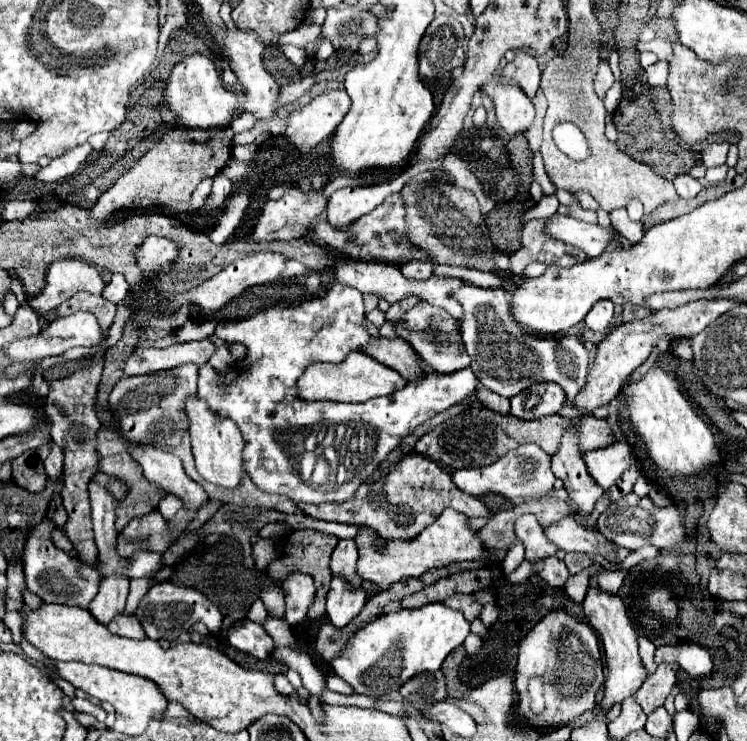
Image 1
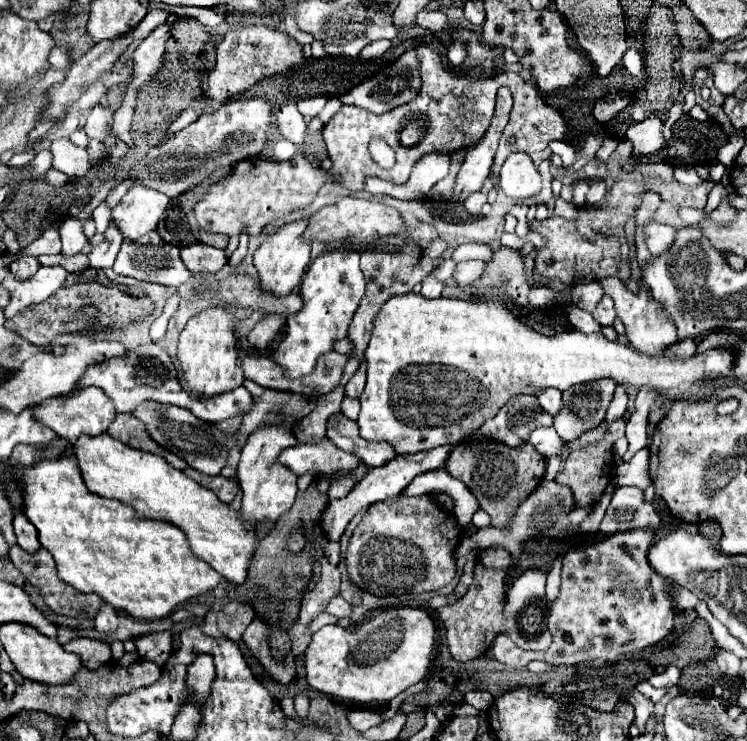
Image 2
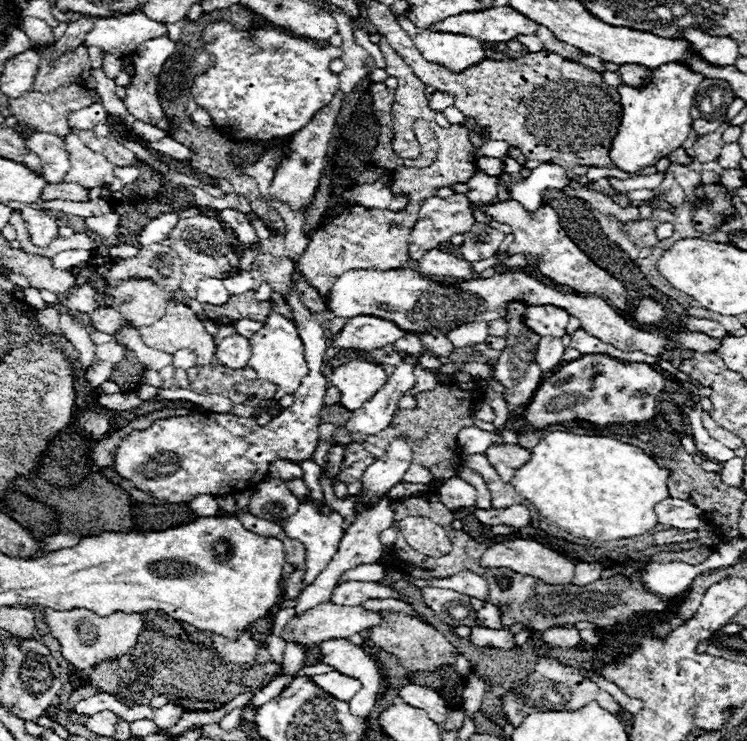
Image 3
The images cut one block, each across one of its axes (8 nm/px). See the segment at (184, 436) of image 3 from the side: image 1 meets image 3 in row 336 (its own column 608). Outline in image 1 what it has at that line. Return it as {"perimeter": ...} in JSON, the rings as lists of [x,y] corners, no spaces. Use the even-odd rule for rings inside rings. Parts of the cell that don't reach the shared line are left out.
{"perimeter":[[[600,300],[600,304],[594,304],[594,308],[588,312],[588,316],[584,318],[586,326],[594,332],[604,332],[608,330],[612,316],[614,316],[614,304],[610,300]]]}

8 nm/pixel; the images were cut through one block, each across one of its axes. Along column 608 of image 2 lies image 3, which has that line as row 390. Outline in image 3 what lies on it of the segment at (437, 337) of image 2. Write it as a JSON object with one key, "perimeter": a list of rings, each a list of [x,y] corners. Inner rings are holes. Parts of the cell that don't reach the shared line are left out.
{"perimeter":[[[360,360],[342,364],[328,376],[328,382],[340,390],[342,406],[348,410],[360,408],[386,384],[386,380],[388,376],[378,364]]]}

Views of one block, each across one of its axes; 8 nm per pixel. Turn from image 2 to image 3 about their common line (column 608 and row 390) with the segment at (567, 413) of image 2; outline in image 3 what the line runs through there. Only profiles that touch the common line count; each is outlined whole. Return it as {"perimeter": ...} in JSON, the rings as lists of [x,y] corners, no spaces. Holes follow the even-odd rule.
{"perimeter":[[[404,358],[402,364],[396,366],[394,374],[388,378],[388,384],[384,384],[384,388],[380,388],[380,392],[376,392],[376,396],[372,396],[372,400],[368,400],[368,404],[362,404],[362,408],[358,408],[356,412],[350,412],[350,420],[344,426],[350,434],[374,434],[384,430],[396,408],[396,402],[400,396],[404,396],[404,390],[414,386],[414,368],[418,366],[418,360],[408,360]]]}

